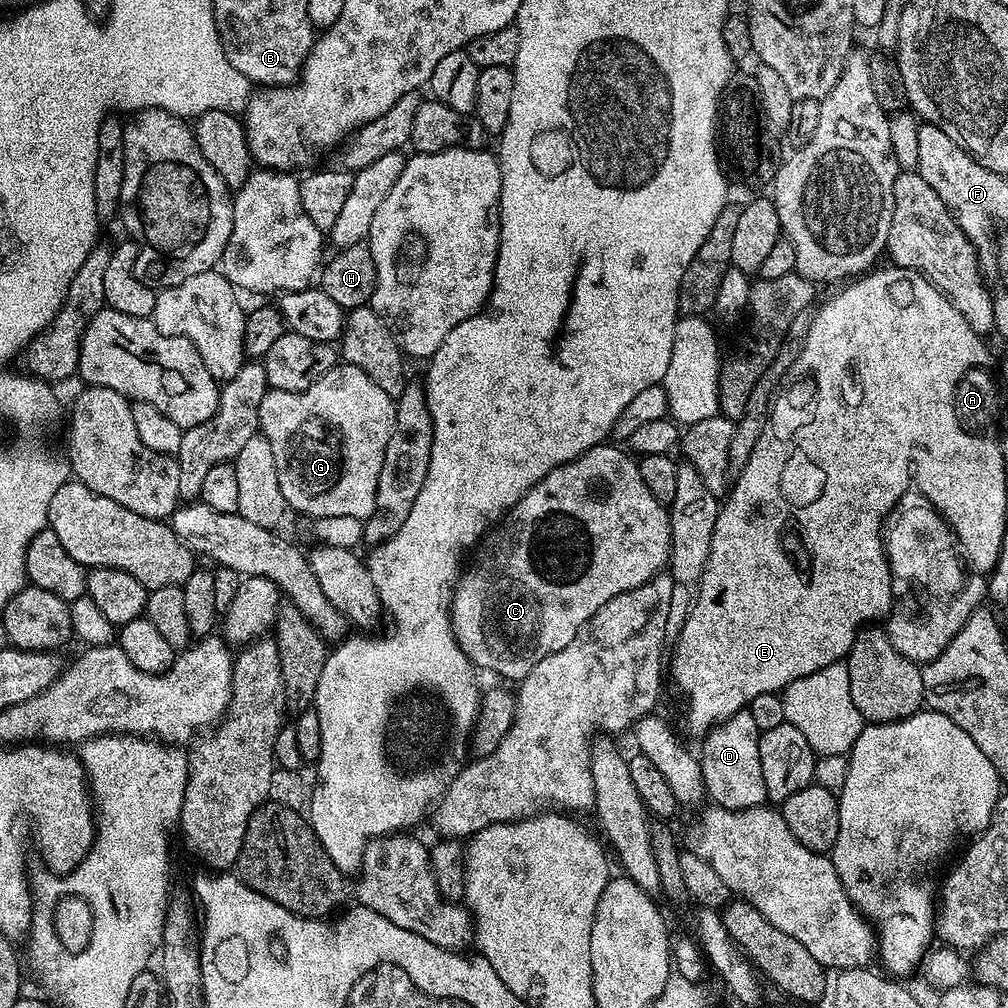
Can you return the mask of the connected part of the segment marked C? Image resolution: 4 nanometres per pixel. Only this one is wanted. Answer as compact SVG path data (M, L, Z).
M595 444L577 460L550 470L476 545L476 564L463 569L450 593L450 615L460 648L477 669L489 668L513 682L523 680L542 658L570 646L574 634L610 598L642 586L669 567L669 509L646 490L639 463L610 444Z

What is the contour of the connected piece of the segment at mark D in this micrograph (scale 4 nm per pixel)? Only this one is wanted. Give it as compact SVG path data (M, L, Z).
M746 710L736 712L715 728L708 729L698 759L704 790L713 805L733 810L759 808L768 800L766 782L762 782L762 762L758 762L760 734L754 718Z

